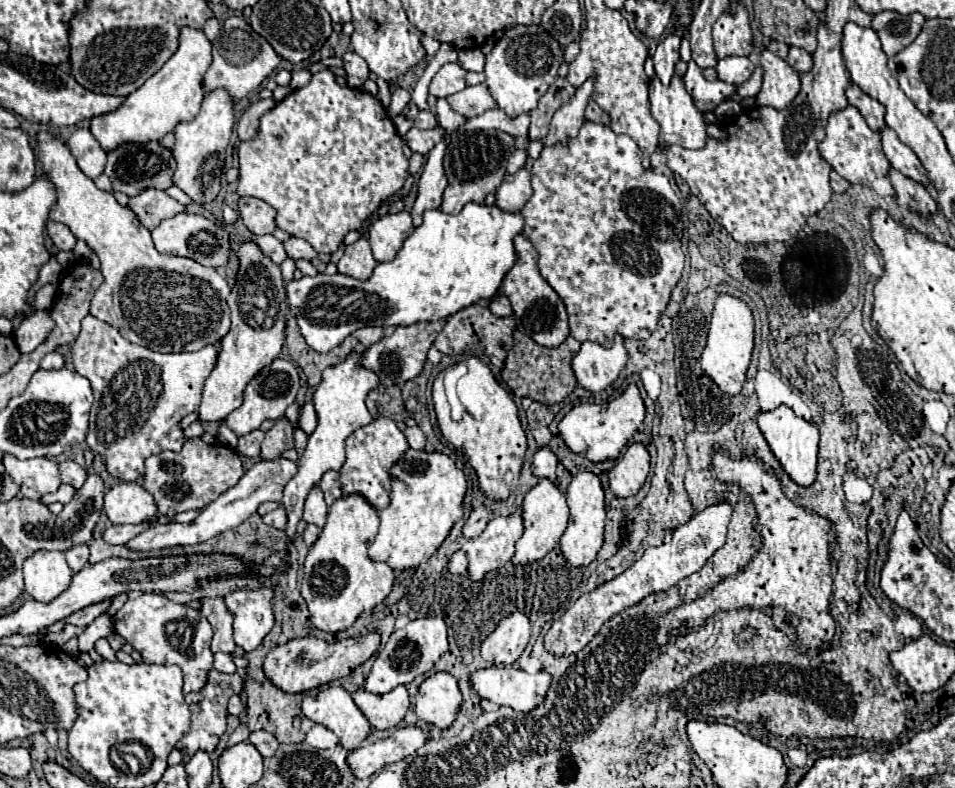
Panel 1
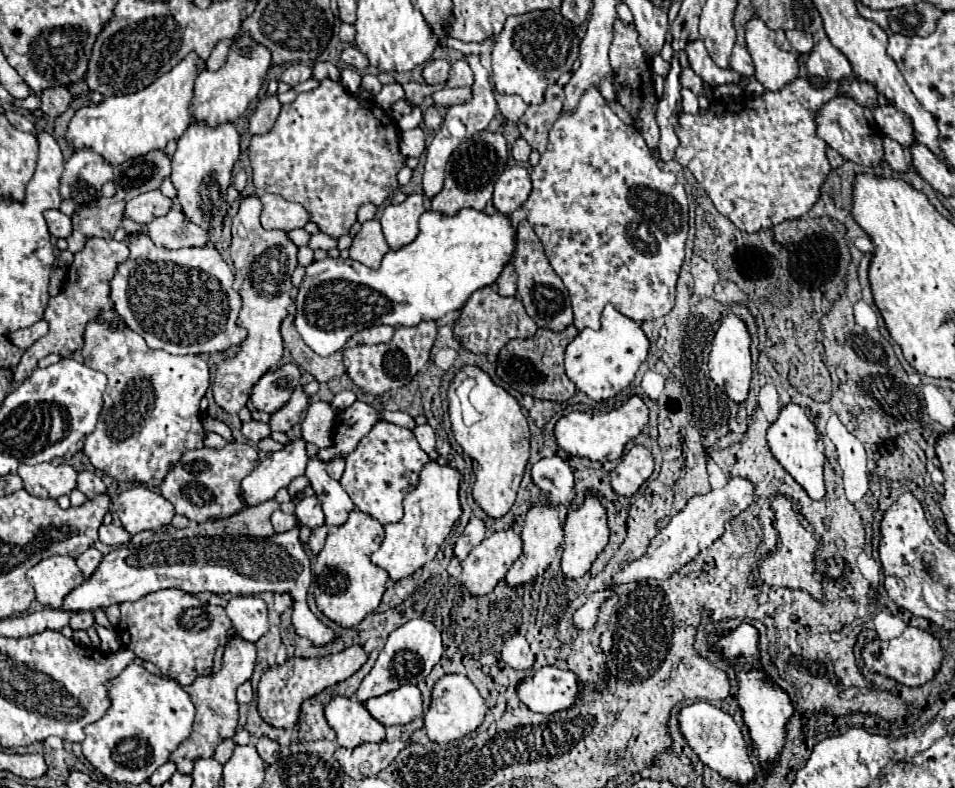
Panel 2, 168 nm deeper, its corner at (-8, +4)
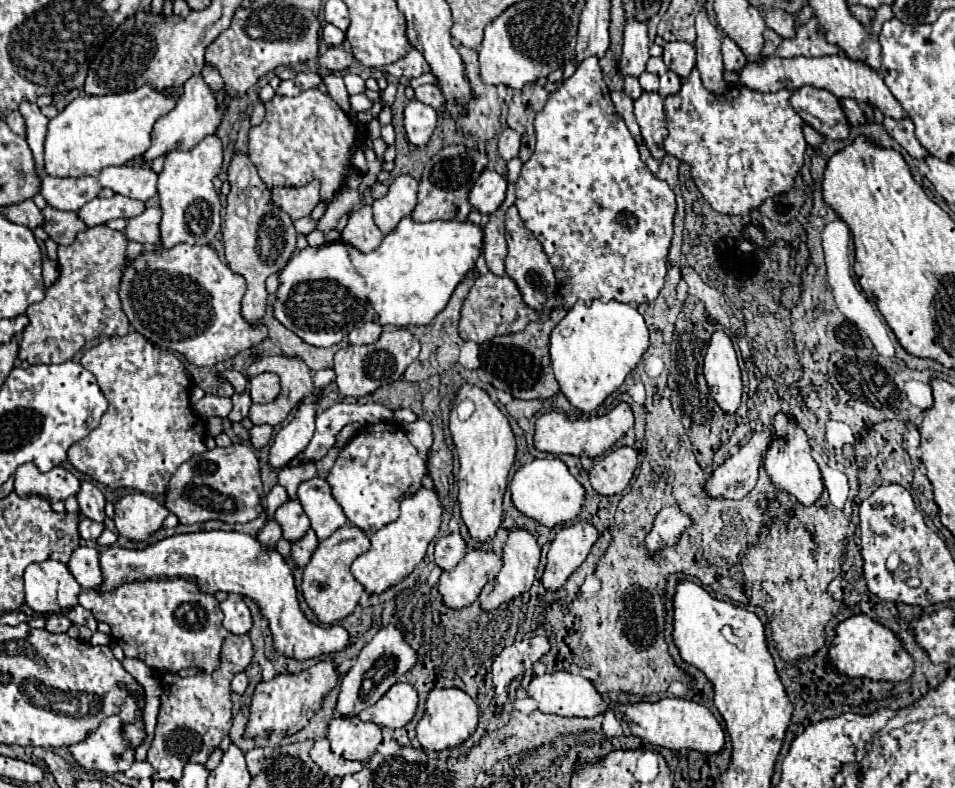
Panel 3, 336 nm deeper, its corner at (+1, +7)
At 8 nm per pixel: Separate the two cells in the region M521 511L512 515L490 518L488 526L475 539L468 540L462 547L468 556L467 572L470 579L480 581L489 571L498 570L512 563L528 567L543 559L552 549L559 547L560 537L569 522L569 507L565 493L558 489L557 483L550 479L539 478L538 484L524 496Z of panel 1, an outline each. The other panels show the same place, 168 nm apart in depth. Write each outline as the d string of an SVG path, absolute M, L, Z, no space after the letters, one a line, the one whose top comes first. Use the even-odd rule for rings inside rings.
M539 478L538 484L524 496L521 505L524 519L524 533L515 544L515 554L511 563L515 566L528 567L543 559L552 549L559 547L560 537L566 531L569 522L569 507L565 493L558 489L557 483L550 479Z
M522 511L504 517L492 516L484 531L475 539L468 540L462 547L468 556L467 572L470 579L480 581L489 571L498 570L511 563L515 544L523 533Z

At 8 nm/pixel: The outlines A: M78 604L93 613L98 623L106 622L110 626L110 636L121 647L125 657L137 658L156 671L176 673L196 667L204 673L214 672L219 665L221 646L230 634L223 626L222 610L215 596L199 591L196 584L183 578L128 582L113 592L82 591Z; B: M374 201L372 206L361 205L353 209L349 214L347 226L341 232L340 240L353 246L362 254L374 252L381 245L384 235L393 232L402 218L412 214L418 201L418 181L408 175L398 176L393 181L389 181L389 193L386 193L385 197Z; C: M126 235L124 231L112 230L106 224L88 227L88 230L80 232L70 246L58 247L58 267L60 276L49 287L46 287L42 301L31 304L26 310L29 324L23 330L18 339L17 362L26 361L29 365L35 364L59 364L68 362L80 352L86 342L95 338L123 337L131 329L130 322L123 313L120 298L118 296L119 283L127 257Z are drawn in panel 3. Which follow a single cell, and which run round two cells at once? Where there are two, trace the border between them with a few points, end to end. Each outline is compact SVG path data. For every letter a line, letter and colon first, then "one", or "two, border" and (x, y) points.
A: one
B: two, border (372, 206), (371, 212), (374, 224), (384, 234)
C: one

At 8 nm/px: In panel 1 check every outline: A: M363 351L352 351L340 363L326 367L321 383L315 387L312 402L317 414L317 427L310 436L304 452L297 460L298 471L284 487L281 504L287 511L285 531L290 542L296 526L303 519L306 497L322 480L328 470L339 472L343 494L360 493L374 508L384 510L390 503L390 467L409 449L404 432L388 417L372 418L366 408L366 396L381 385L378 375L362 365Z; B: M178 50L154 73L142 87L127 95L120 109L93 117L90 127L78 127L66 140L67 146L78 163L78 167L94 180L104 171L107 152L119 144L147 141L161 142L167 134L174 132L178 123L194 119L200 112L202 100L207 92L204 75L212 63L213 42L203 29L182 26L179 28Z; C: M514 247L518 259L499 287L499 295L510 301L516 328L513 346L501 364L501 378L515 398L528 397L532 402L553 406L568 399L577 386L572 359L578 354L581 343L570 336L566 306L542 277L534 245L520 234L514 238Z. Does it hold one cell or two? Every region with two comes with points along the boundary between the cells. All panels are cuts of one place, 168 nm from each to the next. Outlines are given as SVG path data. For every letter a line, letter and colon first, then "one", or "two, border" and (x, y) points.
A: two, border (373, 420), (357, 428), (344, 441), (345, 460), (339, 471)
B: two, border (89, 127), (91, 134), (106, 152)
C: two, border (516, 329), (527, 334), (539, 344), (549, 347), (558, 346), (569, 336)

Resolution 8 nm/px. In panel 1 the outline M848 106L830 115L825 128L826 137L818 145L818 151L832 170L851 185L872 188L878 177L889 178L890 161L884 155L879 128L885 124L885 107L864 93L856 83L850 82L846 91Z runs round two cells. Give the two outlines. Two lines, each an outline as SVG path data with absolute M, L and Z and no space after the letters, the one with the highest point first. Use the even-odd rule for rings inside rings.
M853 82L848 85L845 95L848 103L860 111L870 128L879 131L879 128L883 127L885 124L885 107L879 101L872 99Z
M848 104L841 111L830 115L825 128L826 137L818 145L818 151L825 161L830 164L832 170L851 185L872 188L872 183L878 177L889 178L890 169L893 169L890 161L884 155L879 131L874 131L868 126L860 111Z

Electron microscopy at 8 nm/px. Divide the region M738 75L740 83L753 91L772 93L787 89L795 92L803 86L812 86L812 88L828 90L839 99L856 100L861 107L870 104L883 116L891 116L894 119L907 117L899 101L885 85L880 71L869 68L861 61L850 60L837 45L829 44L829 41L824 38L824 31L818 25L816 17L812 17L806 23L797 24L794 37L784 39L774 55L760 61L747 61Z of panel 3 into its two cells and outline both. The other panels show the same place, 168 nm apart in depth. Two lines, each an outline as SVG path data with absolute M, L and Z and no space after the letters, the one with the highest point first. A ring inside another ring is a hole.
M812 17L806 23L797 24L796 33L790 39L784 39L775 50L774 55L779 58L823 57L839 54L837 45L829 44L824 38L824 31L818 25L816 17Z
M842 51L839 54L823 57L803 57L779 58L772 55L760 61L747 61L744 68L740 70L740 83L753 91L777 92L787 89L795 92L803 86L812 86L828 90L839 99L850 98L856 100L861 107L870 104L874 110L879 110L883 116L891 116L894 119L905 119L907 114L899 101L891 94L891 90L885 85L880 71L869 68L861 61L850 60Z

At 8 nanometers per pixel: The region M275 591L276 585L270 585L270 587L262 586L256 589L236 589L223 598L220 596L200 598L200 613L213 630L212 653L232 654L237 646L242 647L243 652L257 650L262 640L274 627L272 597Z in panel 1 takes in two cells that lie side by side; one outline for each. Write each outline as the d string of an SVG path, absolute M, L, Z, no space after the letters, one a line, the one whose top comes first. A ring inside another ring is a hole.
M276 585L236 589L223 599L233 615L233 641L243 652L257 650L274 627L272 597Z
M220 596L200 598L199 610L213 630L212 653L232 654L237 646L233 641L233 615L226 606L225 599Z

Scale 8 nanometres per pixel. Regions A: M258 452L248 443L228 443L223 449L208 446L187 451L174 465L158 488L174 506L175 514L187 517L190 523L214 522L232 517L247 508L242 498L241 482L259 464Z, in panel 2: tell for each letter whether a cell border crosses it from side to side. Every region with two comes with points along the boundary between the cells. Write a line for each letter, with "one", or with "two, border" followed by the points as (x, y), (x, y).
A: one

